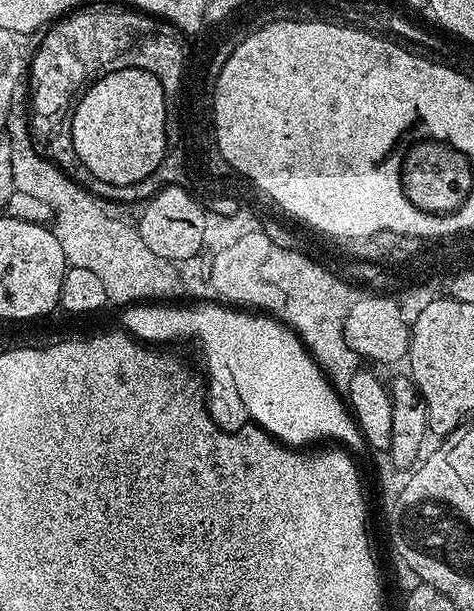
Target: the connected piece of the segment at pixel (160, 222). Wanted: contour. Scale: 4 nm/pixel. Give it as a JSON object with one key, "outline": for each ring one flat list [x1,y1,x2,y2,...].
{"outline":[[166,186,146,203,137,229,146,248,167,262,180,264,197,257,199,250,201,254,204,249,208,217,203,203,190,189]]}

